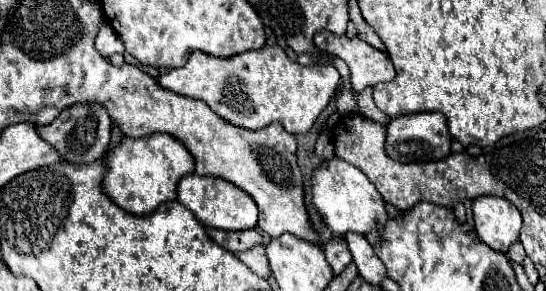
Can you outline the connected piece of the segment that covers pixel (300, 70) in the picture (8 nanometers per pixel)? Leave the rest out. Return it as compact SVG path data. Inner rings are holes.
M274 45L274 47L262 47L256 51L246 51L240 55L232 55L232 57L210 57L204 55L200 51L194 51L188 59L188 63L184 67L178 69L170 69L166 75L156 77L156 83L162 89L174 91L178 95L190 97L190 99L200 99L204 103L208 103L208 107L220 115L224 121L250 129L250 131L258 131L262 127L268 127L270 123L280 123L288 133L306 133L312 129L314 121L318 119L318 115L328 107L330 99L334 97L334 89L340 81L340 73L332 67L332 65L300 65L288 59L288 55L284 53L282 47Z

